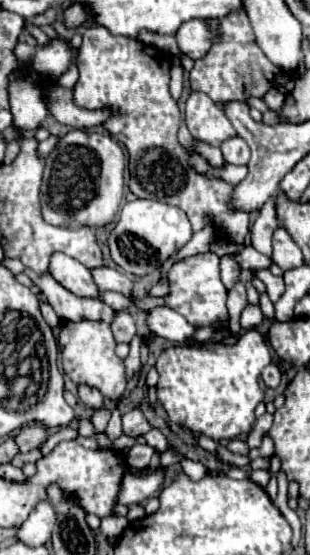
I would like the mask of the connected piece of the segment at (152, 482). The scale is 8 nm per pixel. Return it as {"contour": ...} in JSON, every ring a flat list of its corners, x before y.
{"contour":[[155,453,152,458,152,468,154,474,148,478,138,478,134,474,126,474,122,480,122,488,118,494,118,502,120,504,140,504,144,500,148,500,150,496,154,496,160,490,162,484,162,468,160,468,159,454]]}

